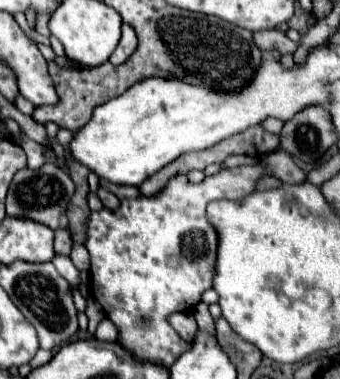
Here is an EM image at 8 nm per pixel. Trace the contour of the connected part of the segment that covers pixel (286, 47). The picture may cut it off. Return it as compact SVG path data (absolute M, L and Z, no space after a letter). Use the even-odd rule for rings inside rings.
M270 29L270 31L256 31L254 33L254 43L256 47L262 51L262 53L272 53L274 49L278 53L294 53L298 43L290 41L286 37L286 33L282 31L276 31L276 29Z

